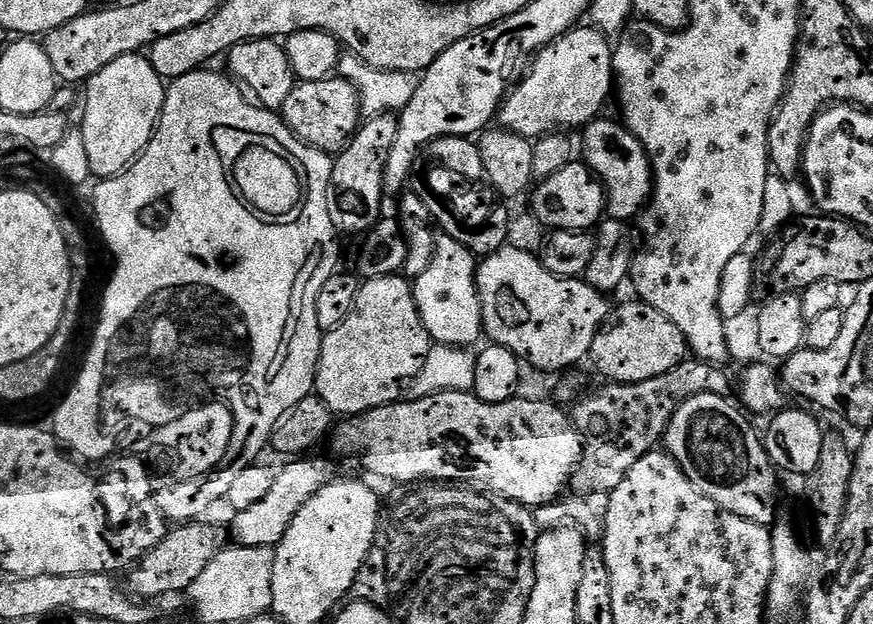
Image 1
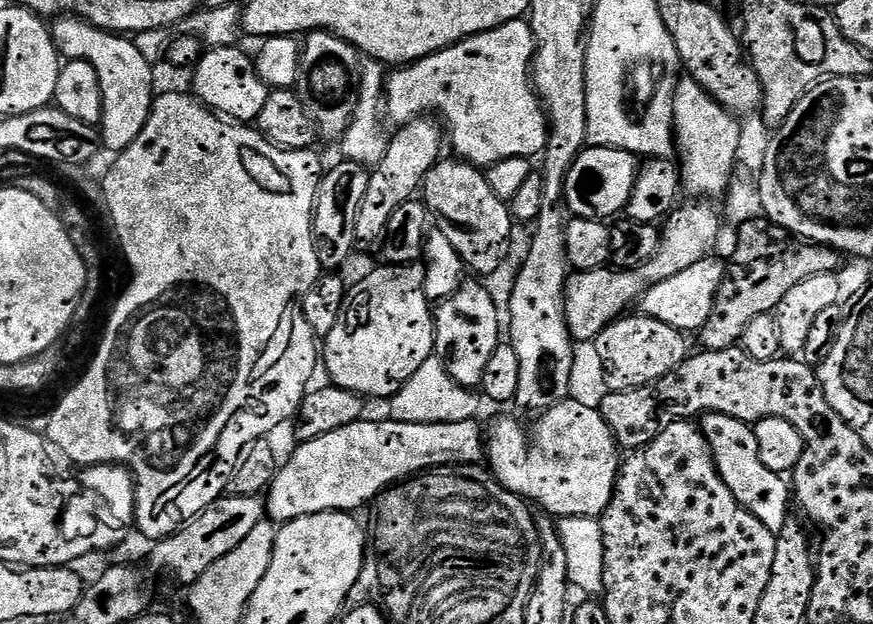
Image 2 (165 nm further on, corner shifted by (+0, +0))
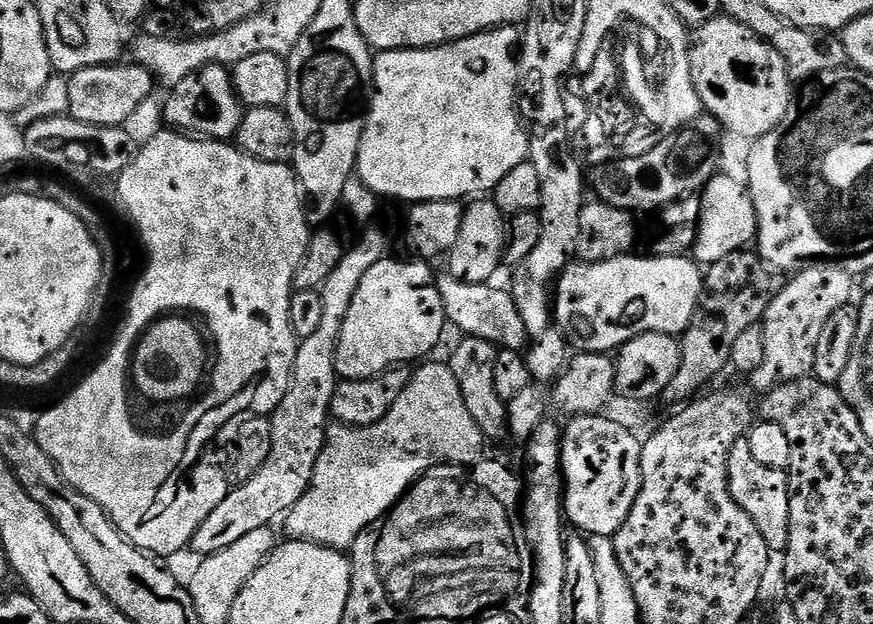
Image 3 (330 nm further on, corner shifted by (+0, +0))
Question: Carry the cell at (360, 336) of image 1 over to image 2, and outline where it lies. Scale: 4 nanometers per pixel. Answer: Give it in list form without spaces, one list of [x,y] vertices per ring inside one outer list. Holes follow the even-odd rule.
[[[423,263],[379,266],[369,276],[364,276],[356,285],[347,289],[344,309],[338,318],[338,326],[322,340],[322,368],[328,371],[333,385],[356,392],[359,396],[385,396],[391,398],[433,355],[436,346],[436,321],[433,305],[424,293]]]

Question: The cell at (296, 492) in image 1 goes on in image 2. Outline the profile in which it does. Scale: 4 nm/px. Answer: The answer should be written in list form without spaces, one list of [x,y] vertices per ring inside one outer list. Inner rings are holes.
[[[361,418],[342,430],[330,430],[322,438],[314,438],[297,443],[292,457],[279,465],[276,477],[266,493],[266,512],[273,521],[287,522],[310,514],[323,512],[351,512],[363,504],[371,505],[385,488],[399,484],[411,477],[427,474],[437,468],[458,468],[476,466],[486,456],[486,432],[480,429],[481,421],[463,420],[462,422],[402,422],[385,418],[375,424],[369,418]]]

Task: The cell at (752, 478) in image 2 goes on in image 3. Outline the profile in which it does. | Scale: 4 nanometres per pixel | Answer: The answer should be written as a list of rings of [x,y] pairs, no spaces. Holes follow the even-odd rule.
[[[745,438],[734,442],[734,450],[730,450],[728,489],[734,502],[738,502],[738,506],[742,506],[746,514],[750,514],[754,526],[758,526],[758,534],[766,538],[769,553],[787,552],[790,542],[790,494],[787,471],[762,466],[762,462],[757,462],[754,458],[754,453],[750,450],[750,442]]]

